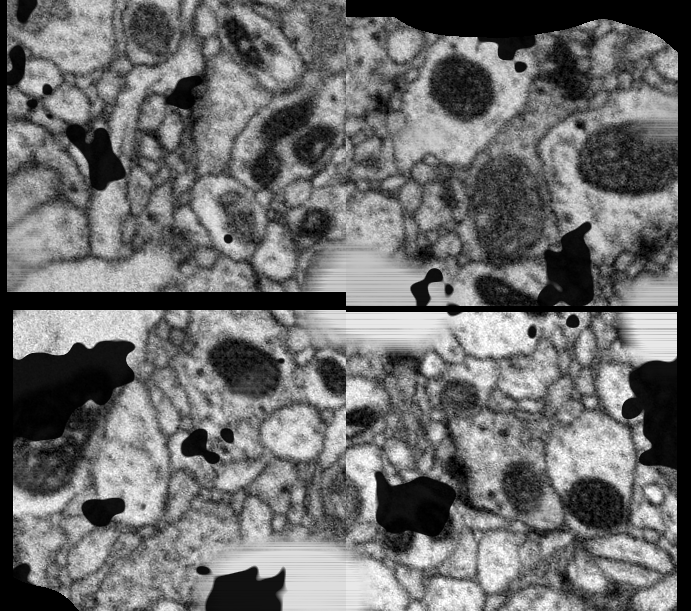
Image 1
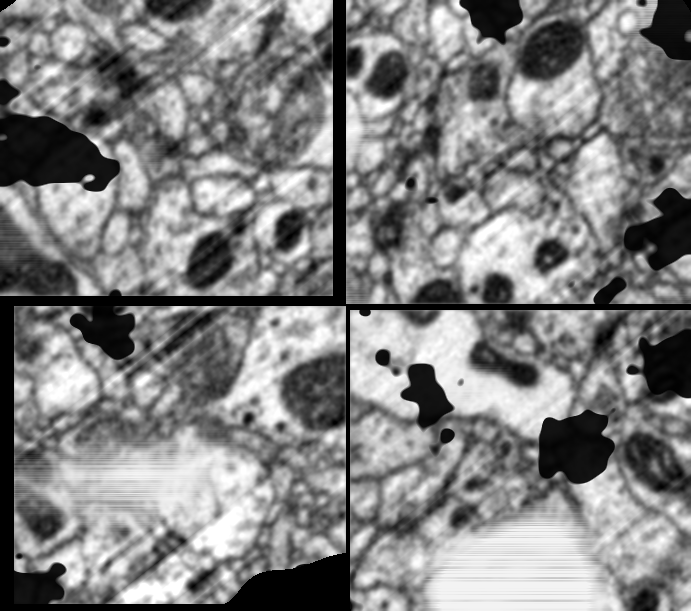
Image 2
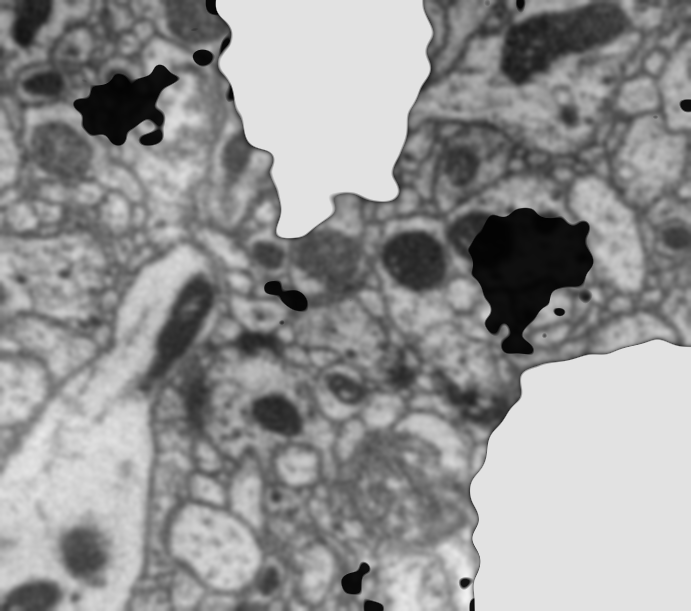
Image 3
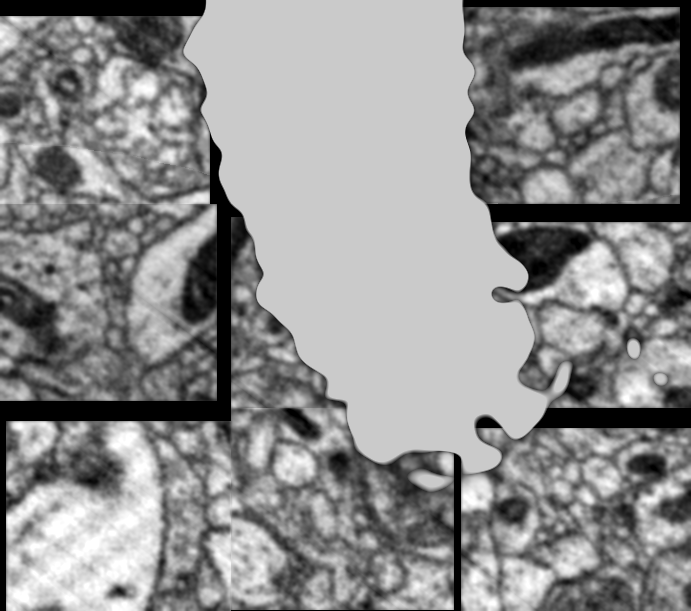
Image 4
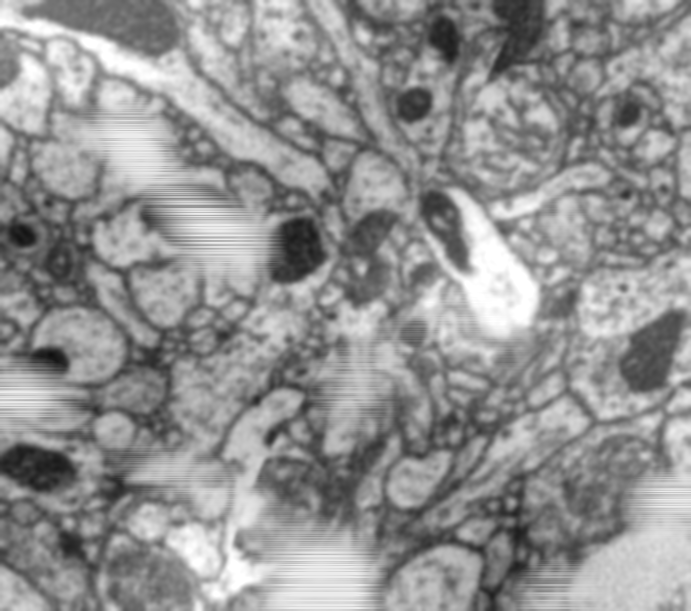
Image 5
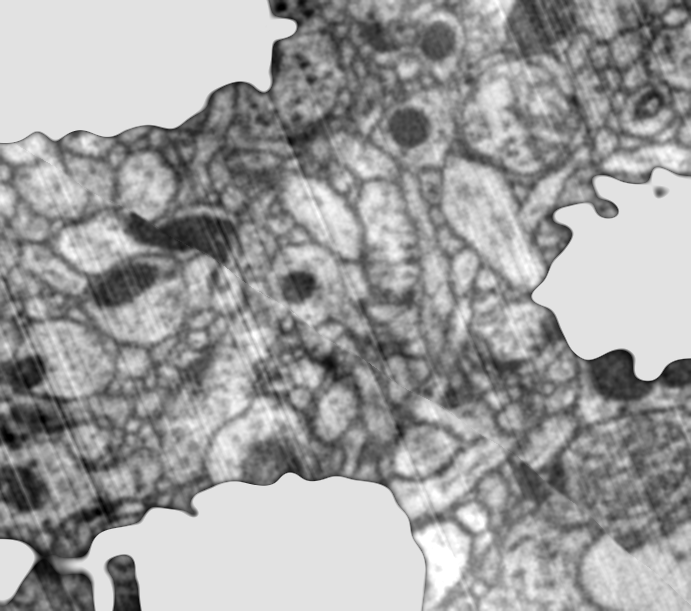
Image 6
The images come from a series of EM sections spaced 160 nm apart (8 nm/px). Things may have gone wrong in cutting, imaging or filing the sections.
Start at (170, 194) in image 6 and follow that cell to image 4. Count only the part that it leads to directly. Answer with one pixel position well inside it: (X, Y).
(648, 255)

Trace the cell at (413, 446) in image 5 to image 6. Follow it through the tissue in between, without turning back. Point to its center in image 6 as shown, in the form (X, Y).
(303, 280)

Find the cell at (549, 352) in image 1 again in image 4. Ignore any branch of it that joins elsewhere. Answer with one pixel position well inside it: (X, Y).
(579, 334)

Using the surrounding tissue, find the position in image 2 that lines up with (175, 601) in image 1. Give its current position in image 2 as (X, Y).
(82, 59)

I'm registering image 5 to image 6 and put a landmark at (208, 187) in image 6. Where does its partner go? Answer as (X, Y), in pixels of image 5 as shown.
(206, 158)

